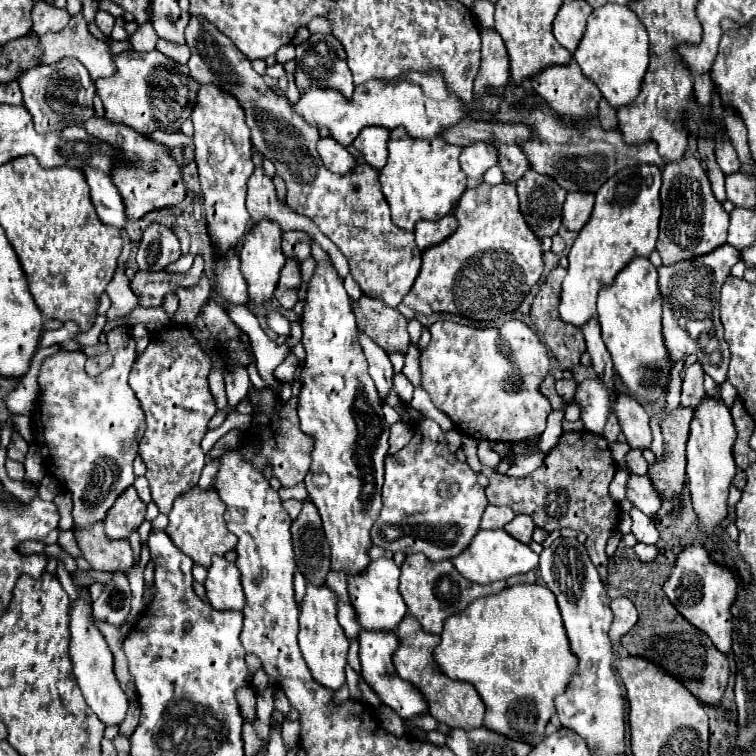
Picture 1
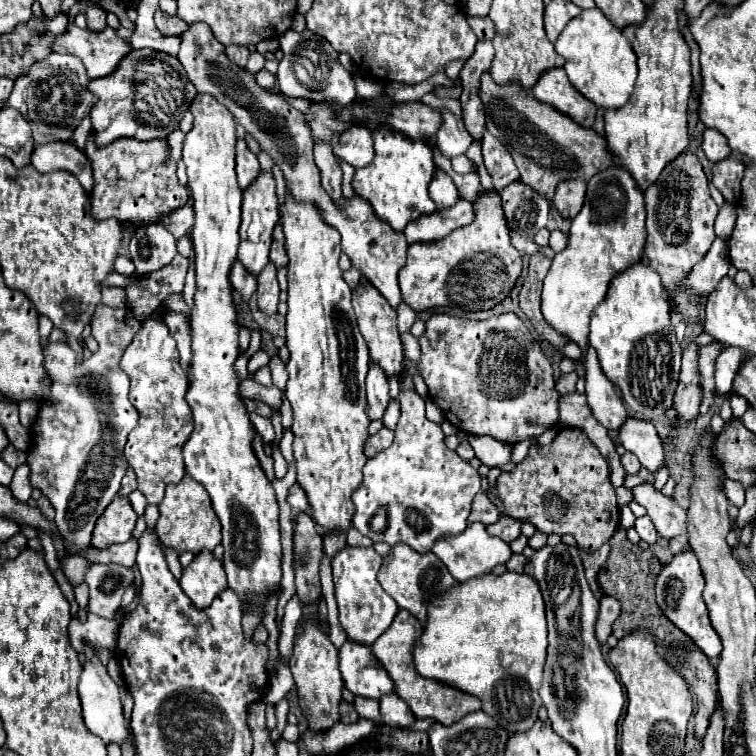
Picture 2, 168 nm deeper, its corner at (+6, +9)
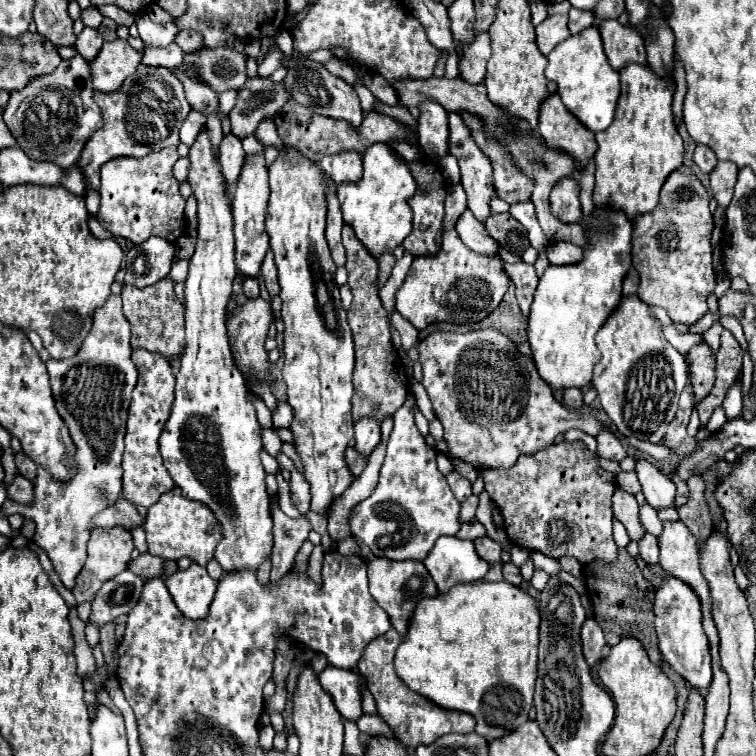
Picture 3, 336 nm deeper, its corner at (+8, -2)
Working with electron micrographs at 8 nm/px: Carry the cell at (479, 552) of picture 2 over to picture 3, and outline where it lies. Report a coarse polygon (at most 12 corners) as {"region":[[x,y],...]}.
{"region":[[442,536],[424,558],[438,592],[486,576],[474,542]]}

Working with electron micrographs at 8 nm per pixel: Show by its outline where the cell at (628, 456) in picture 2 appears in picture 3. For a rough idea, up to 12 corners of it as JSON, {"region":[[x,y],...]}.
{"region":[[620,472],[616,482],[628,494],[640,492],[636,472]]}

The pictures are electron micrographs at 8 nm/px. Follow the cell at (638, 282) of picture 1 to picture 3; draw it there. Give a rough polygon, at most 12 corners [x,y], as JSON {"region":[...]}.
{"region":[[638,296],[596,334],[620,434],[660,444],[686,362]]}

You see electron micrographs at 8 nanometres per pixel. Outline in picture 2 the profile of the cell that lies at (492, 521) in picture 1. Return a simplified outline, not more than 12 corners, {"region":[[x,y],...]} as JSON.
{"region":[[487,477],[481,479],[480,493],[474,497],[468,523],[484,525],[500,519],[498,507],[484,493]]}

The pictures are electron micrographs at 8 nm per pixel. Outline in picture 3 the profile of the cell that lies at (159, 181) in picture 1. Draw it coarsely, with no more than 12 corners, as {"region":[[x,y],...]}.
{"region":[[176,148],[100,170],[98,222],[134,244],[174,244]]}

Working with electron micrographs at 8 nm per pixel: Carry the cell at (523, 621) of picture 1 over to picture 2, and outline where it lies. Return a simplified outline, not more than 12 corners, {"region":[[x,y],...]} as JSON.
{"region":[[526,573],[430,601],[422,677],[538,721],[546,605]]}

